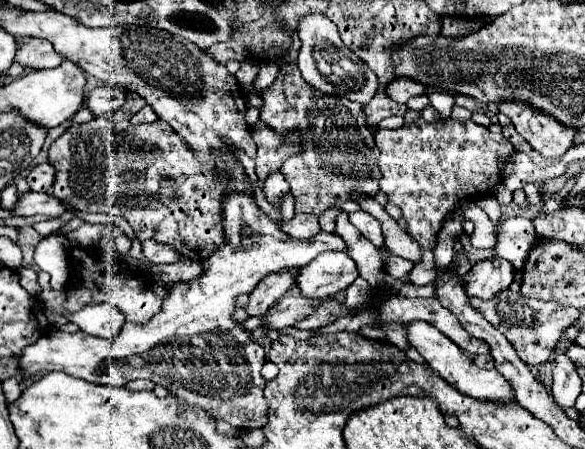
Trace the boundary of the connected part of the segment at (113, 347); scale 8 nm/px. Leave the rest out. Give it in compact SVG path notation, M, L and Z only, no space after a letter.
M220 168L220 172L218 172L216 178L214 178L214 182L220 184L220 186L224 188L224 194L226 194L226 196L222 198L222 210L224 210L224 212L222 212L222 216L224 216L224 218L222 218L222 224L224 224L224 242L220 244L220 248L218 248L210 258L202 260L202 274L200 274L198 278L190 280L190 282L176 282L176 284L172 284L172 286L168 288L168 292L166 292L166 296L162 298L162 310L160 310L156 316L152 316L146 324L132 324L132 322L126 322L124 328L122 328L122 332L120 332L120 336L114 338L114 340L106 340L106 338L100 338L100 336L90 336L90 334L86 334L86 332L82 332L82 330L78 330L76 334L68 334L68 332L62 332L62 330L52 330L50 334L42 336L36 344L32 344L32 346L26 348L24 356L20 358L20 364L24 364L24 372L20 372L20 378L32 376L32 374L36 374L38 370L46 370L46 372L60 370L60 372L66 372L66 374L70 374L70 376L82 378L82 380L86 380L86 382L110 384L110 386L124 386L128 380L148 378L148 380L152 380L152 382L164 386L168 392L174 392L174 394L176 394L178 398L182 398L184 402L204 408L212 418L228 420L232 426L242 428L242 430L264 428L264 424L266 424L266 420L268 420L268 404L266 404L266 400L264 400L264 386L266 386L266 380L262 378L260 370L262 370L266 352L264 352L264 348L262 348L260 344L256 344L256 342L252 340L252 336L250 336L250 334L248 334L248 332L246 332L246 330L232 318L232 316L234 316L234 308L236 308L236 298L242 296L242 294L250 294L250 292L254 292L254 288L260 284L260 280L262 280L264 276L268 276L270 272L278 272L278 270L282 270L282 268L302 268L304 264L310 264L318 254L322 254L322 252L326 252L326 250L346 250L346 244L344 244L344 240L342 240L340 236L336 236L336 234L328 234L328 232L318 232L316 236L312 236L312 238L308 238L308 240L298 240L298 238L286 236L286 234L280 230L280 226L278 226L274 220L270 220L270 218L258 208L256 198L254 198L252 194L234 190L234 180L232 180L230 176L226 176L224 172L226 172L226 170Z

